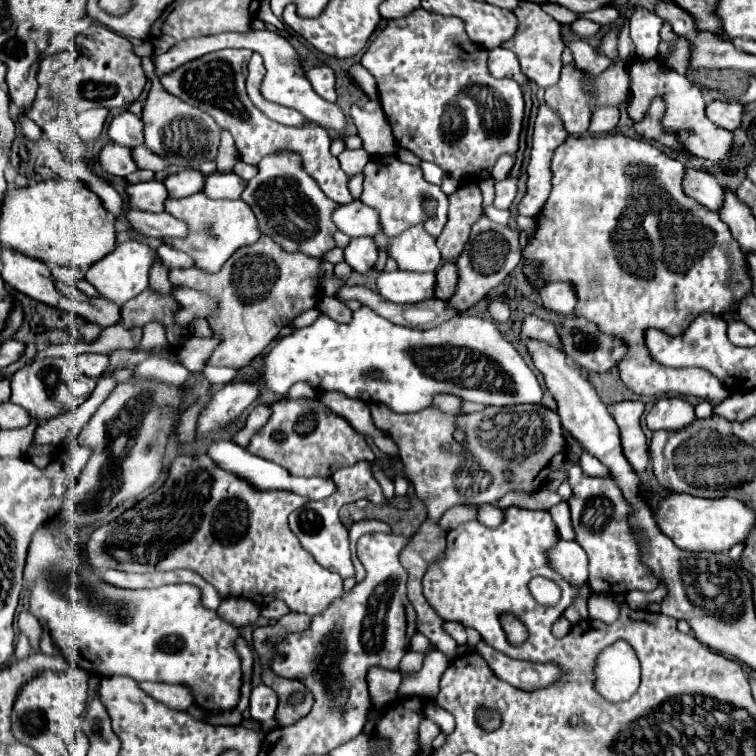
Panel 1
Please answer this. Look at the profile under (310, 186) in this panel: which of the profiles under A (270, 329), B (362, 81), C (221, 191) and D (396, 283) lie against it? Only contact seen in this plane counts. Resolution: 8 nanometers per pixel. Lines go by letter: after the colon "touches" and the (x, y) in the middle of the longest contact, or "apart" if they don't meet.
A: touches (288, 250)
B: apart
C: touches (244, 189)
D: apart

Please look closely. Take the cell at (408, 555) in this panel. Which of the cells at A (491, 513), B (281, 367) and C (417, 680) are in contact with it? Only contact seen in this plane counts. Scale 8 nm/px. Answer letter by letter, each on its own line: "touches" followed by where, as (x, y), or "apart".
A: touches (486, 503)
B: touches (398, 412)
C: touches (432, 646)

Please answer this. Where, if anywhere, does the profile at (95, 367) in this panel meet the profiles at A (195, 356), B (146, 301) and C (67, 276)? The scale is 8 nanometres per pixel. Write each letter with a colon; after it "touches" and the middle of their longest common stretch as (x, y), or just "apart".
A: apart
B: apart
C: apart

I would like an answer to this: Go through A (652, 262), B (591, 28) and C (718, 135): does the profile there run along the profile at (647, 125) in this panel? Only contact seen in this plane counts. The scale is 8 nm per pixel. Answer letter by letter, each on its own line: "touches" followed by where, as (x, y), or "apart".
A: touches (642, 139)
B: apart
C: touches (662, 120)

